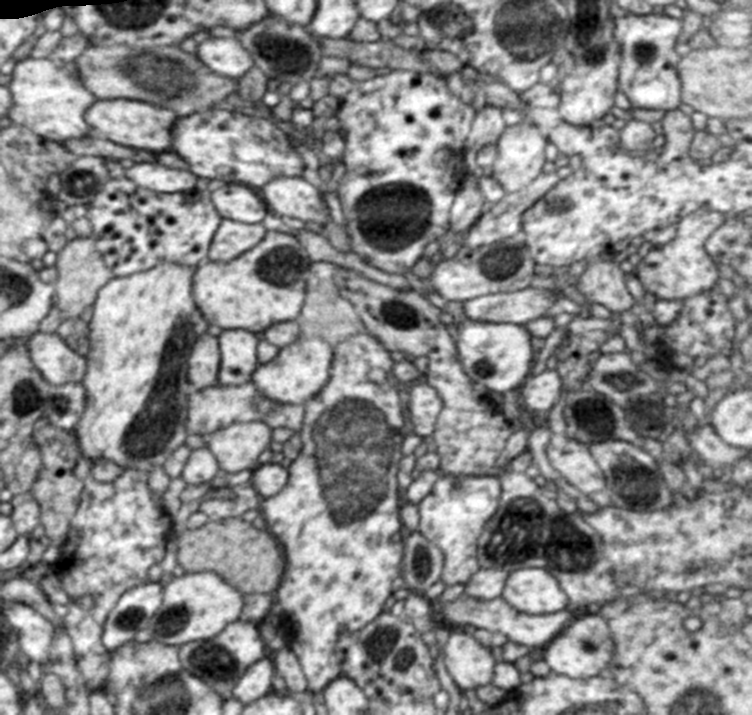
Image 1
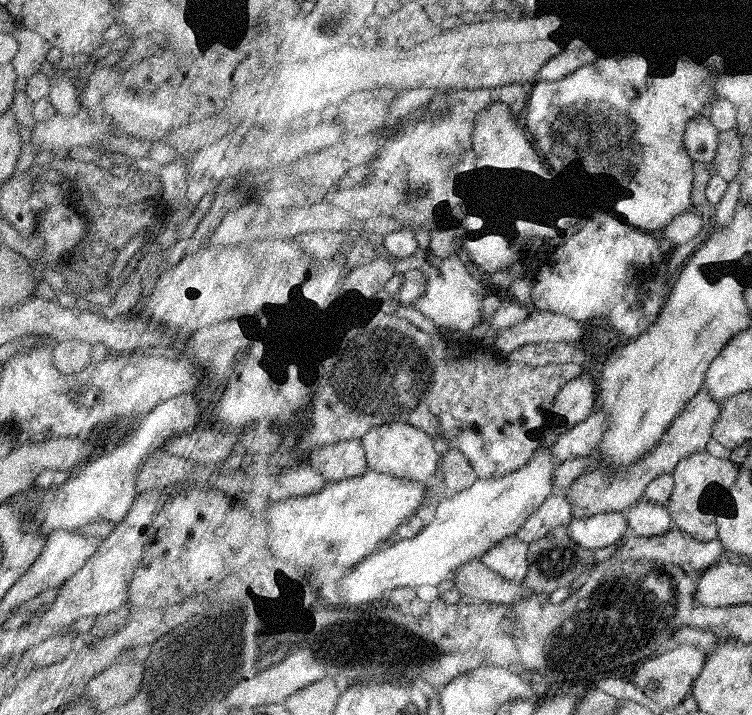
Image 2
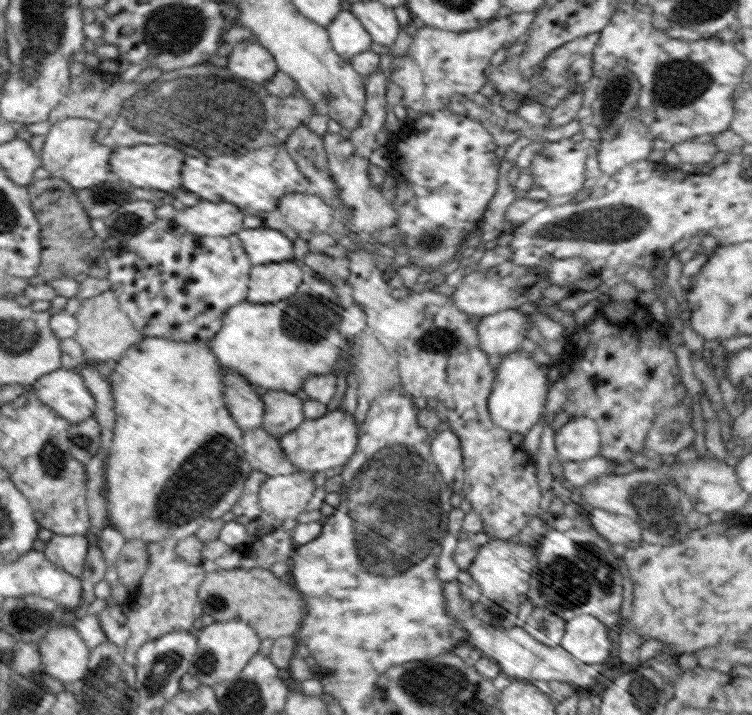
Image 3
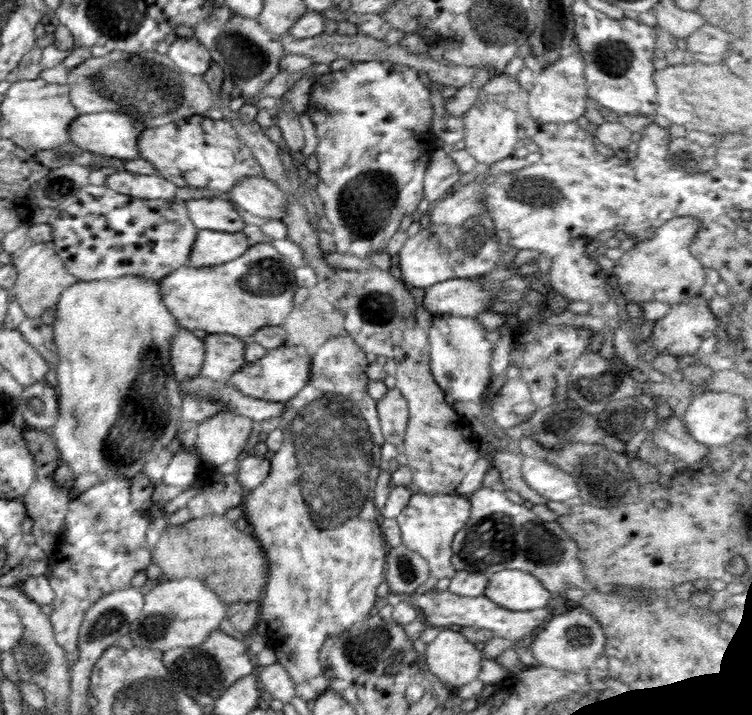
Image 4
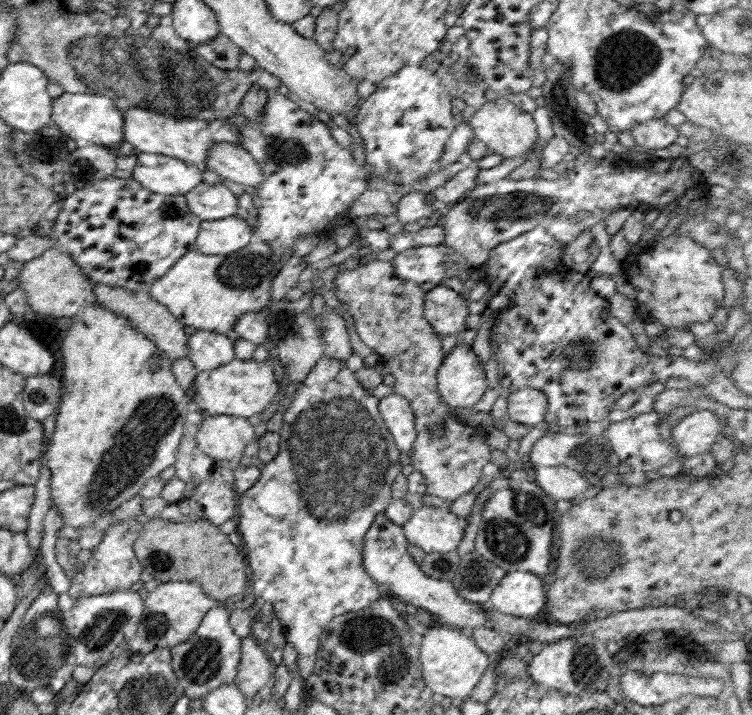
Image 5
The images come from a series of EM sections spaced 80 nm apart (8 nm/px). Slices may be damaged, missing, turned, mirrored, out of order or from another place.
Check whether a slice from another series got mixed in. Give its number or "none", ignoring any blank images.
2

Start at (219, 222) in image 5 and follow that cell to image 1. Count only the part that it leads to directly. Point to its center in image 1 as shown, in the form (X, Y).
(231, 239)

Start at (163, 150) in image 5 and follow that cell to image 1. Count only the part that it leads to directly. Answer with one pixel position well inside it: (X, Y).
(222, 145)

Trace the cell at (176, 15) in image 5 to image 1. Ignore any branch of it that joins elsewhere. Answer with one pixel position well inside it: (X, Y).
(225, 56)

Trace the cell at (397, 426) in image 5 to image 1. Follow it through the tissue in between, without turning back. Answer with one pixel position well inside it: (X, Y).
(426, 403)

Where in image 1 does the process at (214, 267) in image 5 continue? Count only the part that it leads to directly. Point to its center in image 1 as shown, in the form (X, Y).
(268, 285)

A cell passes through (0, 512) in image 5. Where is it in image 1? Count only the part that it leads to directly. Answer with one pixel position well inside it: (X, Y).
(26, 512)

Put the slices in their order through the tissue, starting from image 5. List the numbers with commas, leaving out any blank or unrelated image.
5, 3, 4, 1

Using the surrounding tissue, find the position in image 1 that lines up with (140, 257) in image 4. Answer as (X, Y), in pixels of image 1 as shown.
(166, 251)

